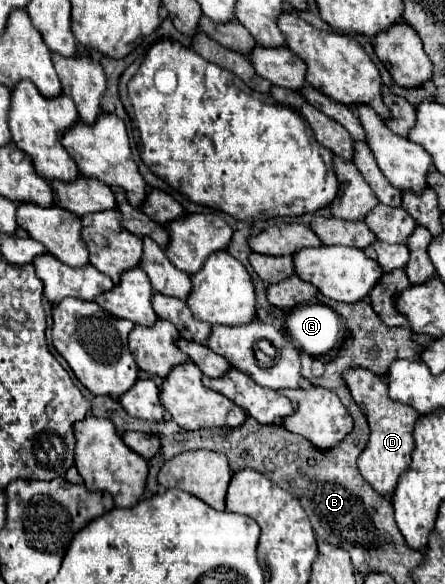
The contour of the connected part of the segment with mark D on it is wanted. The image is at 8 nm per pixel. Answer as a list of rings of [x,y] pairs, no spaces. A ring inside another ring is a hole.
[[[351,368],[343,372],[343,378],[351,390],[353,400],[357,402],[357,406],[363,410],[365,418],[369,420],[369,442],[363,450],[363,454],[357,460],[359,472],[361,476],[383,496],[391,496],[399,476],[409,468],[411,464],[411,454],[415,448],[413,442],[413,426],[419,420],[421,414],[417,414],[417,410],[413,410],[407,404],[401,402],[393,402],[387,394],[387,384],[383,382],[383,378],[375,376],[373,372],[365,370],[365,368]]]

